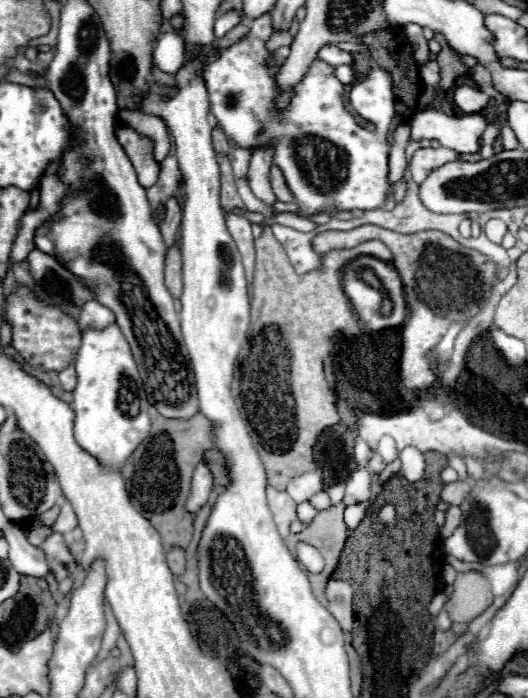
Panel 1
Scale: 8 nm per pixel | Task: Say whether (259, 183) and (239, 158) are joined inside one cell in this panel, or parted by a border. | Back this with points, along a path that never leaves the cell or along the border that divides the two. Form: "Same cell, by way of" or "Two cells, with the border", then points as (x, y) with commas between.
Two cells, with the border (247, 179), (250, 159), (252, 156), (252, 150)

